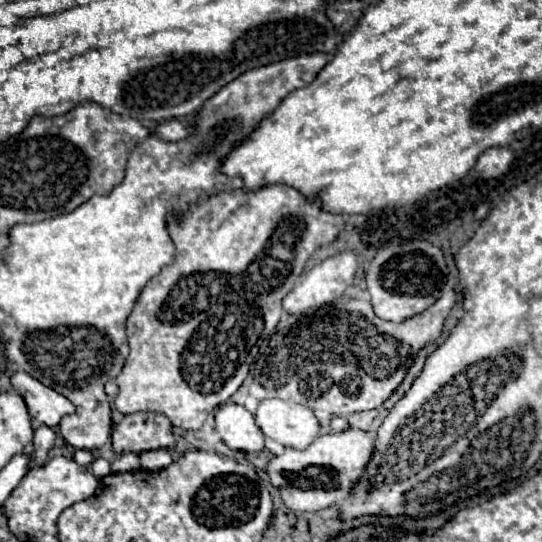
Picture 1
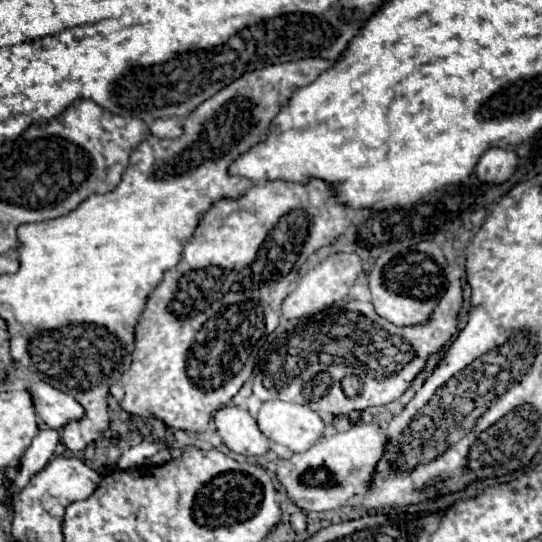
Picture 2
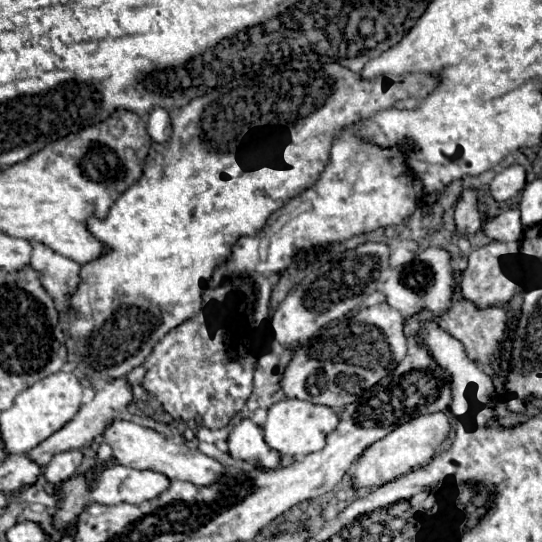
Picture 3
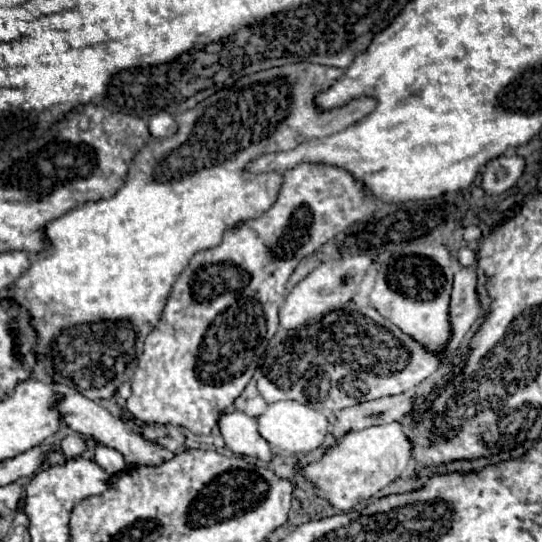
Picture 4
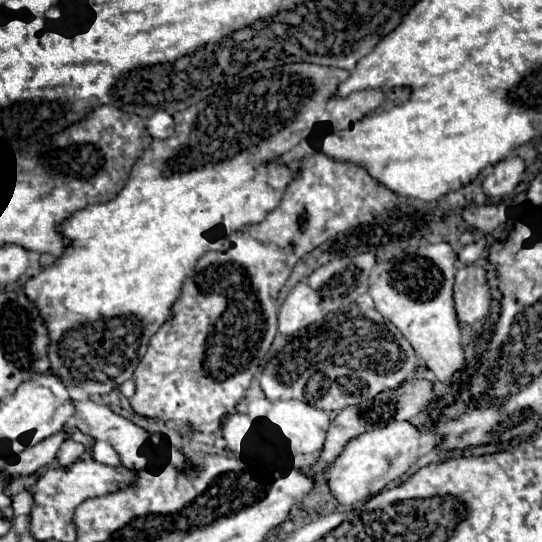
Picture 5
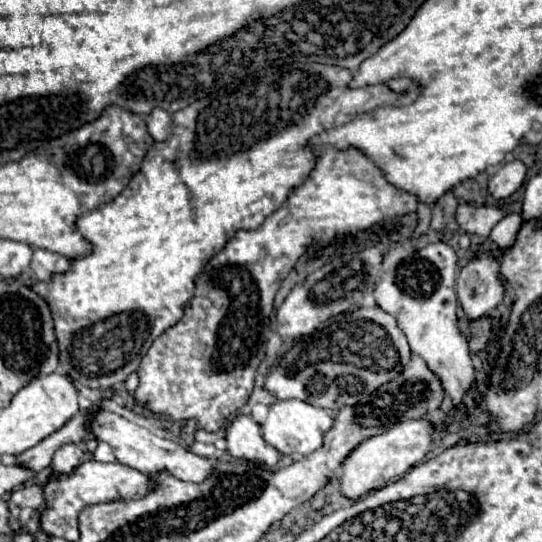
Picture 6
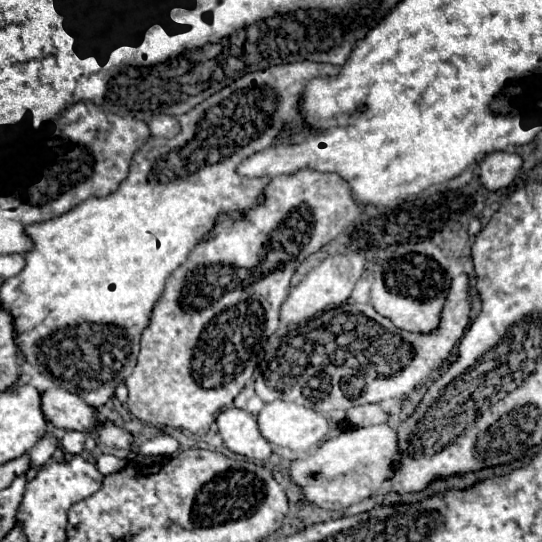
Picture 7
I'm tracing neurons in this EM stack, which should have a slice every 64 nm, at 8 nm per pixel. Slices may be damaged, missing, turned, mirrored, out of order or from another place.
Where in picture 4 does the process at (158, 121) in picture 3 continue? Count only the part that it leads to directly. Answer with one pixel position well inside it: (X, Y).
(163, 125)

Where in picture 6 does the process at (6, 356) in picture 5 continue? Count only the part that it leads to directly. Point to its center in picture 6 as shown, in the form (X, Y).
(1, 335)

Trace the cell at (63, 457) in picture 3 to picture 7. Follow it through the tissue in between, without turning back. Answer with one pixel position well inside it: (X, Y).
(74, 442)

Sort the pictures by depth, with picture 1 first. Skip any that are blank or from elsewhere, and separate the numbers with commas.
1, 2, 7, 4, 5, 6, 3

